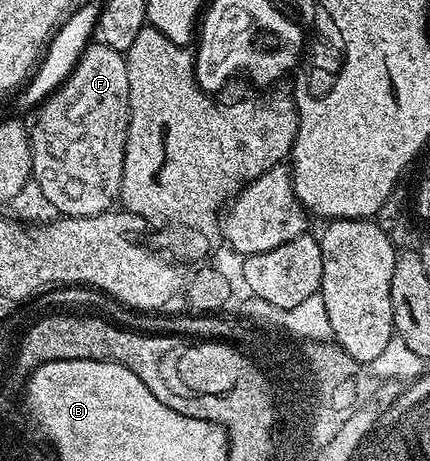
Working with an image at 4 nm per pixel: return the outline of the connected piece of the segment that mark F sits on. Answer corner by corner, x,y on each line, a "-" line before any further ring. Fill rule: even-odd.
95,40
84,48
83,55
77,60
71,75
63,82
46,101
38,107
35,118
35,127
32,125
29,130
31,140
31,173
33,181
41,186
45,197
56,208
59,216
68,218
80,218
81,216
97,216
105,211
112,209
116,205
121,188
121,172
125,164
125,140
127,139
127,129
129,128
129,68
127,67
126,57
120,51
109,48
103,42

